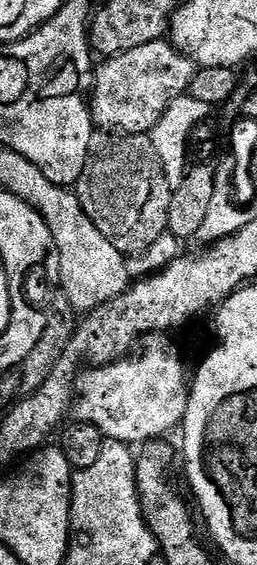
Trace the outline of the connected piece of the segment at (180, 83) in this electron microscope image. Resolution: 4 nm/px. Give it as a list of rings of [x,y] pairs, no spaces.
[[[168,40],[130,48],[130,52],[104,58],[101,63],[95,67],[90,91],[92,121],[101,131],[122,134],[148,134],[153,130],[166,108],[188,94],[188,86],[198,69],[195,62],[178,52]]]

